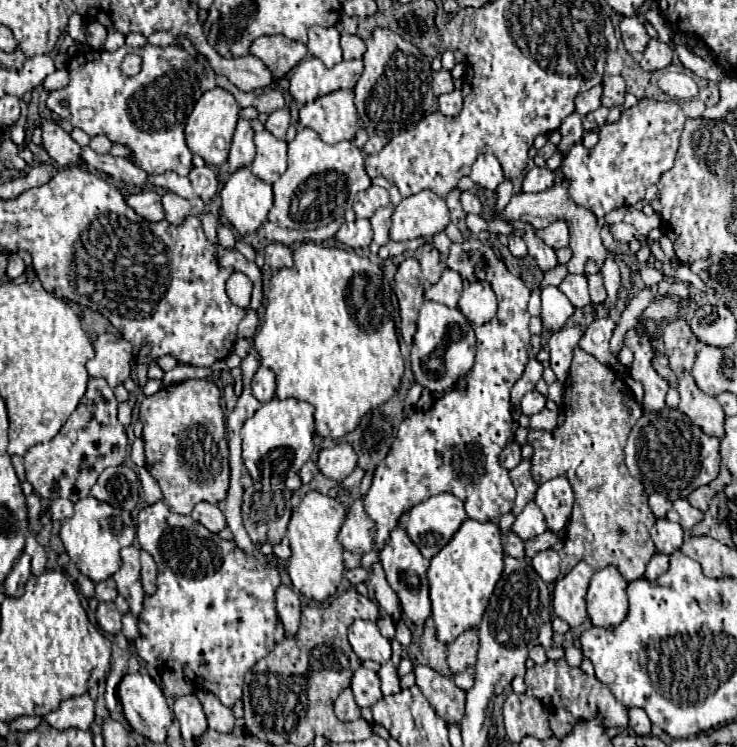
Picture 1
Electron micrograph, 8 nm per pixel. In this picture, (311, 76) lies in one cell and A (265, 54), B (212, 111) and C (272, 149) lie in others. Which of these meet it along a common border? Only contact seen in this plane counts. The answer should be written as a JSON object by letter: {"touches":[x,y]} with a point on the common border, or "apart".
{"A":{"touches":[296,65]},"B":"apart","C":"apart"}

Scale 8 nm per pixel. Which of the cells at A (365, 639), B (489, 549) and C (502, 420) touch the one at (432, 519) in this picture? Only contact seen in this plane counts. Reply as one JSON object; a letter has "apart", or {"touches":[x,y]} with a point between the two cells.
{"A":"apart","B":{"touches":[450,539]},"C":{"touches":[439,494]}}

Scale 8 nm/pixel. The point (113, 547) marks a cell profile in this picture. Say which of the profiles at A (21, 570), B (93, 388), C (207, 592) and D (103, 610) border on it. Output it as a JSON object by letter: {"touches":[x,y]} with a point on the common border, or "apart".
{"A":"apart","B":{"touches":[81,498]},"C":{"touches":[135,532]},"D":"apart"}

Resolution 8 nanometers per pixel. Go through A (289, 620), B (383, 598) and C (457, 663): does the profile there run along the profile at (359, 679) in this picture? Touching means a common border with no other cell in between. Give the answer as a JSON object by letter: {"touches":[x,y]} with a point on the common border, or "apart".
{"A":"apart","B":"apart","C":"apart"}

